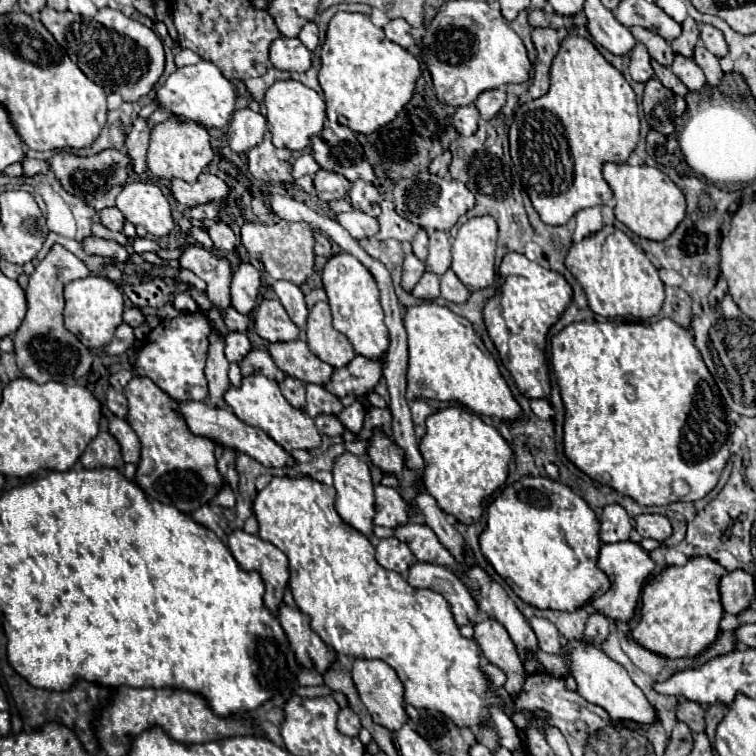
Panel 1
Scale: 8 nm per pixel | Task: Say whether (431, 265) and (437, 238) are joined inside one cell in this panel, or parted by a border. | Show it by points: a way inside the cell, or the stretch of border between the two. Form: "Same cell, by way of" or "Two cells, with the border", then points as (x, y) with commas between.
Same cell, by way of (436, 247)

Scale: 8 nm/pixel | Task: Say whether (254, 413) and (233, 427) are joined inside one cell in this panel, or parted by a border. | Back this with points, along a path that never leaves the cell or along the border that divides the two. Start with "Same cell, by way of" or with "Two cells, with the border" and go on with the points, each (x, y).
Two cells, with the border (227, 406), (234, 411), (240, 421), (243, 421), (246, 425), (262, 429), (280, 447), (291, 453)

